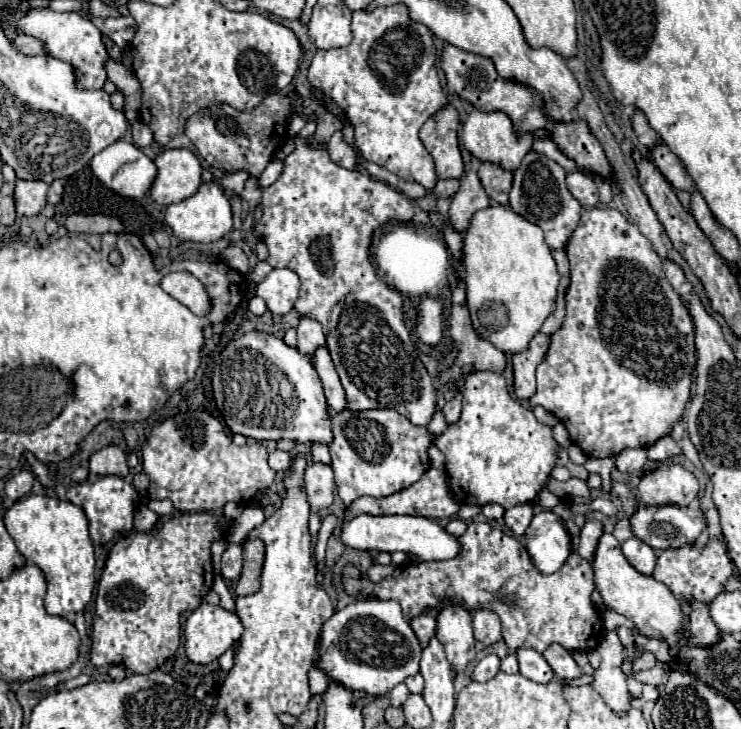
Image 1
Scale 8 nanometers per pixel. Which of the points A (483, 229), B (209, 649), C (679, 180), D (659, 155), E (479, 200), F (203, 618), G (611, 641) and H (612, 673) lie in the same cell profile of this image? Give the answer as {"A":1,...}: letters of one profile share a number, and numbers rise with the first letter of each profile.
{"A":1,"B":2,"C":3,"D":3,"E":4,"F":2,"G":5,"H":5}

